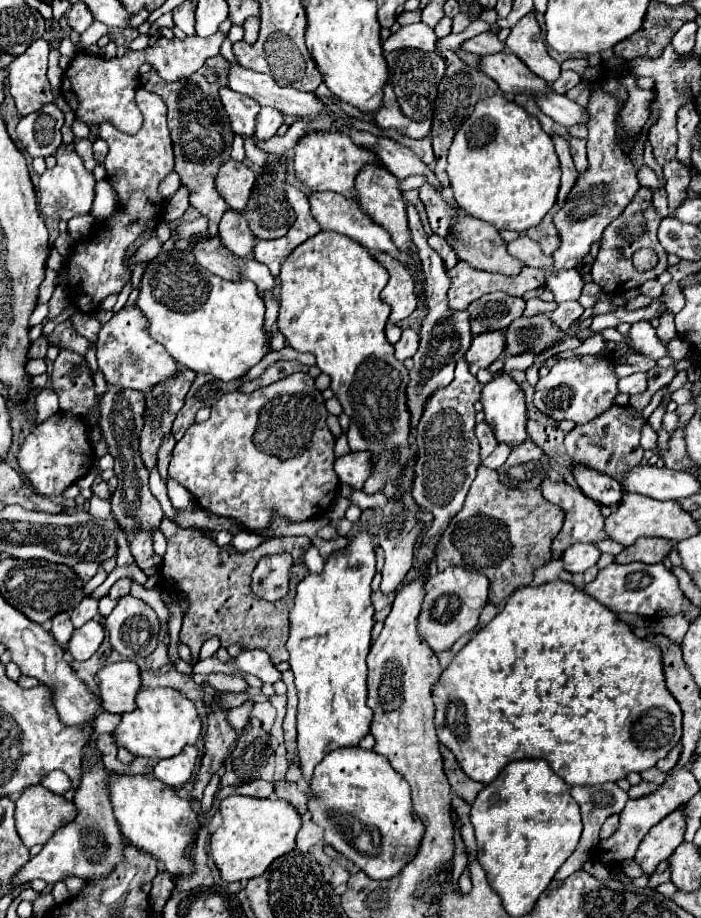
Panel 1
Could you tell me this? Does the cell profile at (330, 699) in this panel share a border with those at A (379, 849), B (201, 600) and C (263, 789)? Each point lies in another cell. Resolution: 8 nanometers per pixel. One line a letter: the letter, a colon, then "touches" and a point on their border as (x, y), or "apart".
A: touches (324, 756)
B: touches (289, 619)
C: apart

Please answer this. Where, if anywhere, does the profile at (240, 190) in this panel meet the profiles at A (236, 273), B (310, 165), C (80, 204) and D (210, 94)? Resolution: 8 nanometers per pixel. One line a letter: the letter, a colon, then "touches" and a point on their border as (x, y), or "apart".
A: apart
B: apart
C: apart
D: touches (216, 184)

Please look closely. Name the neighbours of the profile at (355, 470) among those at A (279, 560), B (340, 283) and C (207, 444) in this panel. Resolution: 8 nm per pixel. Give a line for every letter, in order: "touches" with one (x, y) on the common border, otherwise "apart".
A: apart
B: touches (369, 460)
C: touches (334, 472)

